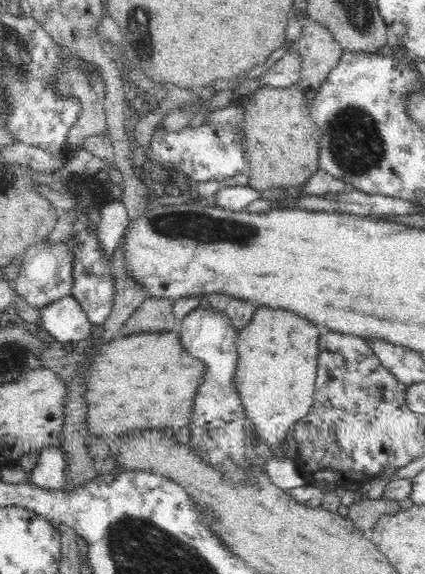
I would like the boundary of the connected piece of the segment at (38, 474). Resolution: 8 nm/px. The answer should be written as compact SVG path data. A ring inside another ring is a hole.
M60 447L42 449L34 470L29 473L31 482L46 489L64 489L66 462L66 453Z

